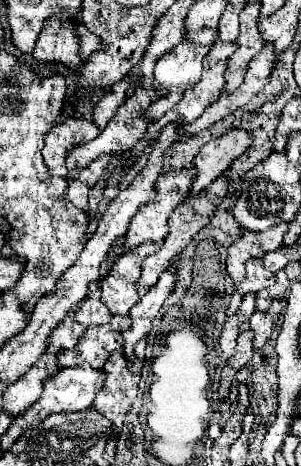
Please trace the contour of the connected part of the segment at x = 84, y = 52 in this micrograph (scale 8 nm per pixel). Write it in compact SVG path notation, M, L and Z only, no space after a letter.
M77 21L77 25L75 25L75 35L79 37L79 57L81 57L83 63L87 63L87 57L95 49L103 49L105 47L101 37L95 35L95 33L89 33L89 29L81 21Z

